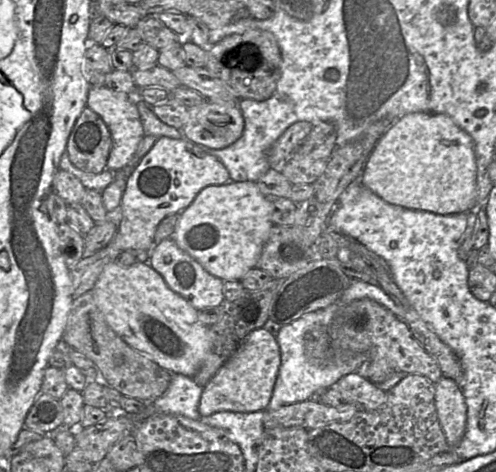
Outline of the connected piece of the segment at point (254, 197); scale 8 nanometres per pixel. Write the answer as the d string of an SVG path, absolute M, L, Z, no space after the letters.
M234 182L211 185L202 189L193 202L180 213L172 238L177 245L196 259L209 273L222 281L240 281L246 273L257 267L263 247L274 226L271 217L271 202L258 188L256 182Z

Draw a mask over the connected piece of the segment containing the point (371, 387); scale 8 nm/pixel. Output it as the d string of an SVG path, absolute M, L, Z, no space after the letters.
M358 372L341 377L333 386L340 390L346 403L357 405L359 410L375 410L387 399L385 391Z

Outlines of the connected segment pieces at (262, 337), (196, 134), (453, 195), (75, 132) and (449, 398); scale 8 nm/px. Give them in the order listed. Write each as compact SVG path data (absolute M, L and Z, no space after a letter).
M265 328L250 332L237 350L204 386L198 405L201 416L219 411L265 411L269 404L281 364L281 354L276 337Z
M204 101L188 108L184 137L201 147L222 149L243 133L244 119L238 103Z
M416 112L399 119L378 140L360 181L389 204L449 215L476 209L476 176L472 137L446 114Z
M85 107L69 134L66 152L74 166L98 174L107 169L111 133L102 118Z
M444 376L435 384L435 407L449 448L462 440L467 421L467 406L462 387Z

